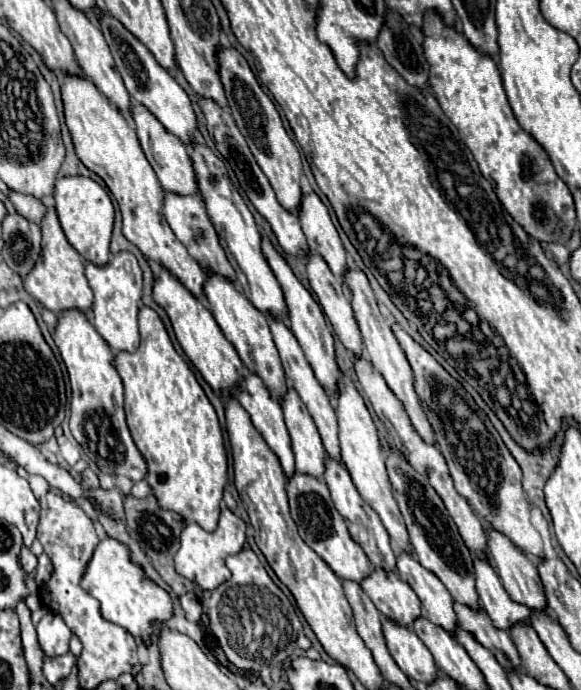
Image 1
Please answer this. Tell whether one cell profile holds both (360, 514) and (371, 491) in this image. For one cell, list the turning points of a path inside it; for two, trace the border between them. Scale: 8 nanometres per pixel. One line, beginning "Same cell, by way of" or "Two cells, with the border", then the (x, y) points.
Two cells, with the border (350, 474), (355, 490), (358, 490), (363, 502), (366, 502), (367, 506), (372, 507), (376, 511), (385, 528)

